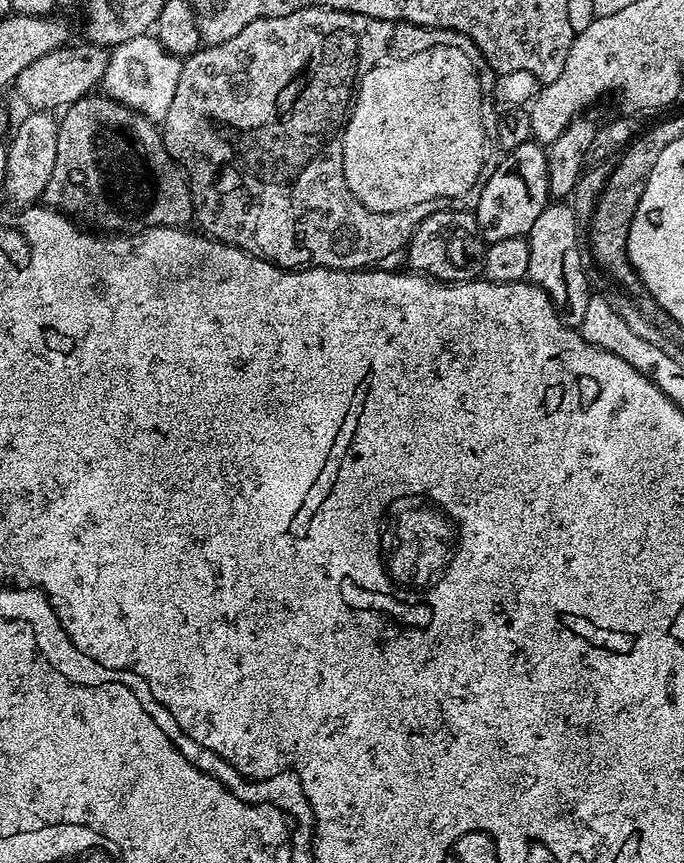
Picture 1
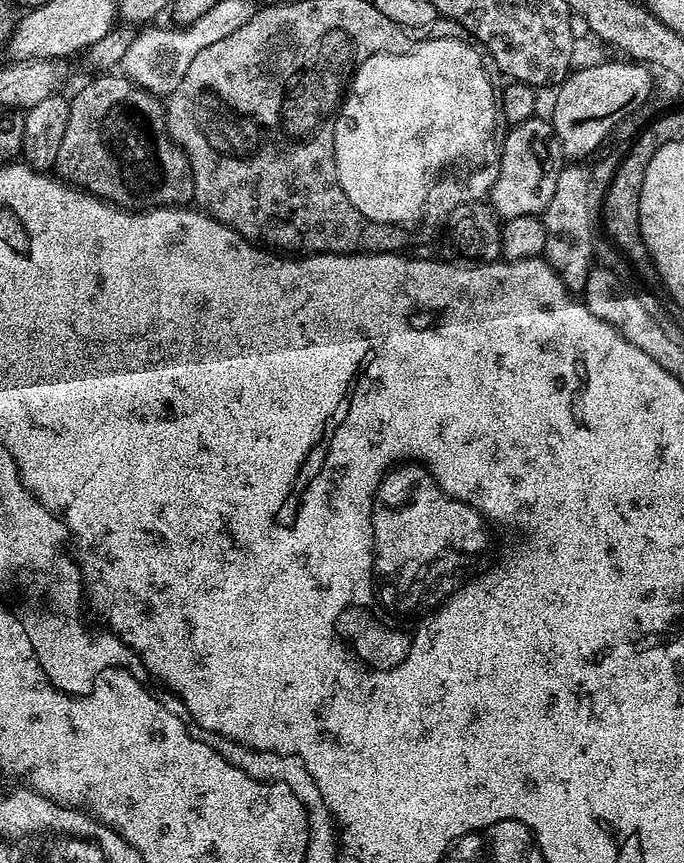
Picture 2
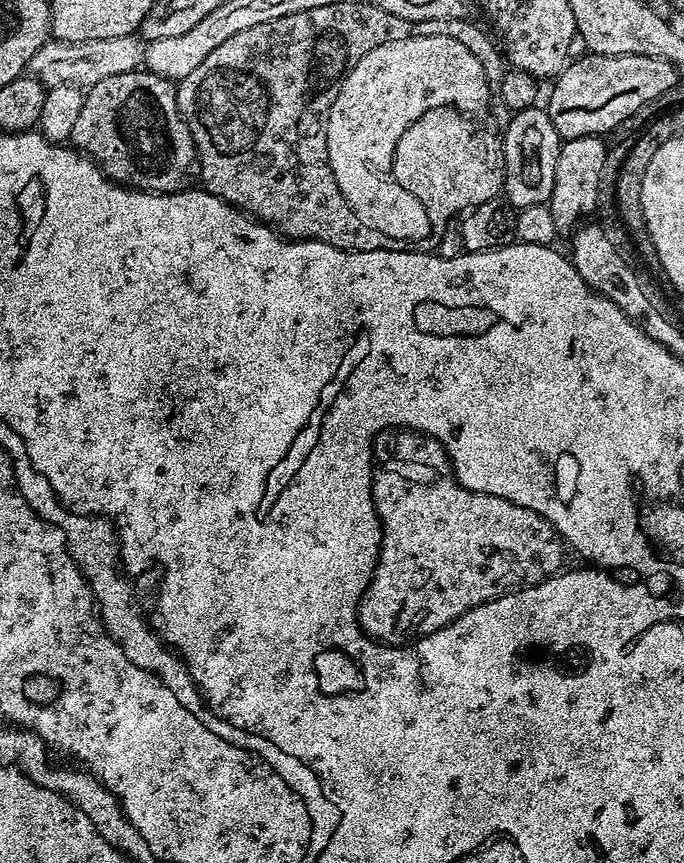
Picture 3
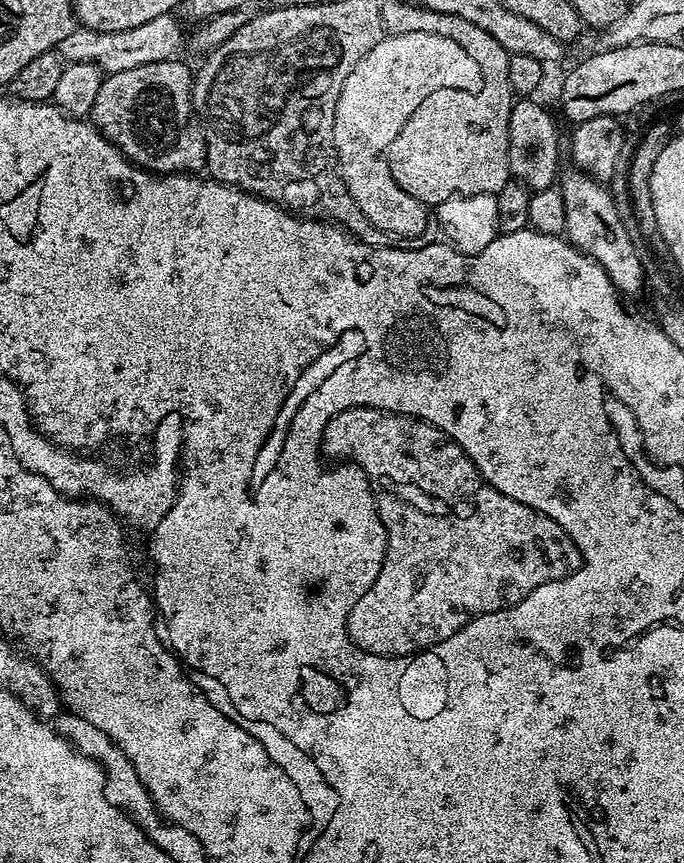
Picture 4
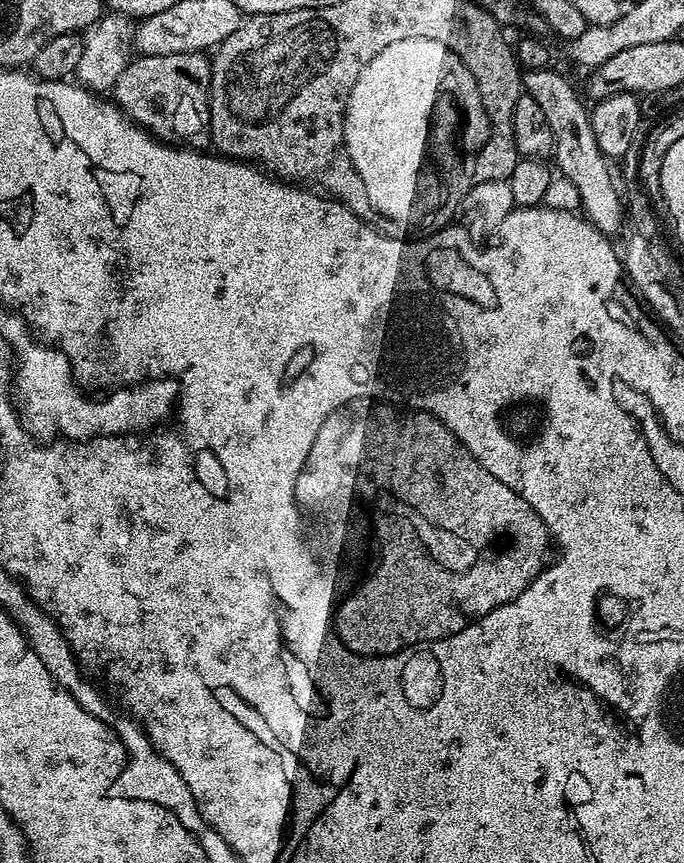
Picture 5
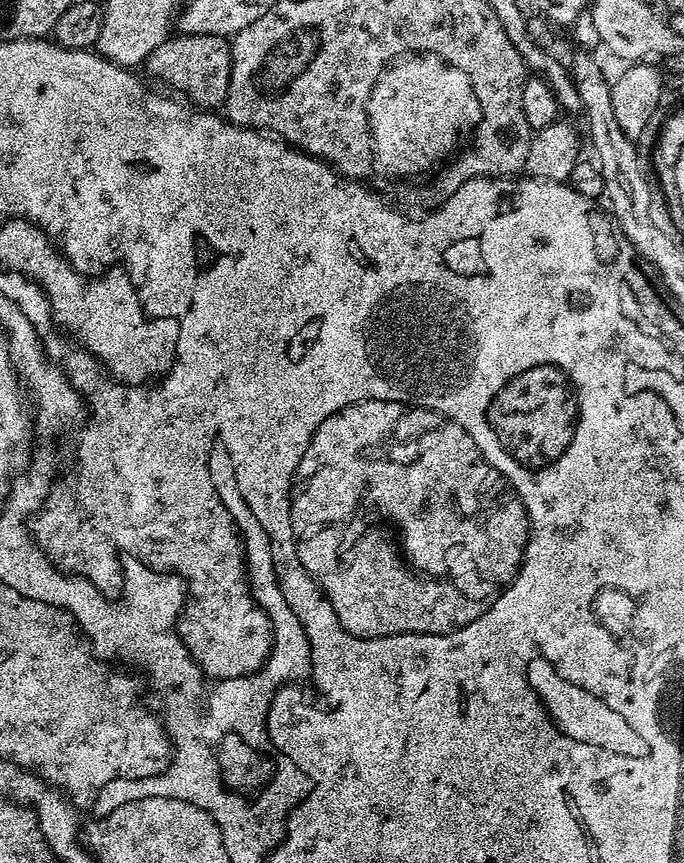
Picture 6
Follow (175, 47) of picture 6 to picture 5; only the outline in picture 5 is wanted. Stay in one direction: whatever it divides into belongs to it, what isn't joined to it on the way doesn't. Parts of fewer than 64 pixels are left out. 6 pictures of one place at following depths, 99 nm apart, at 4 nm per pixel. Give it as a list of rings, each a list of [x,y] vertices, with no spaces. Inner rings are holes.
[[[183,52],[182,54],[162,54],[161,56],[137,55],[129,59],[127,66],[118,74],[118,82],[110,89],[111,99],[126,113],[133,124],[148,129],[162,144],[203,149],[210,140],[205,113],[196,105],[196,100],[207,101],[208,83],[212,77],[212,65],[204,52]]]

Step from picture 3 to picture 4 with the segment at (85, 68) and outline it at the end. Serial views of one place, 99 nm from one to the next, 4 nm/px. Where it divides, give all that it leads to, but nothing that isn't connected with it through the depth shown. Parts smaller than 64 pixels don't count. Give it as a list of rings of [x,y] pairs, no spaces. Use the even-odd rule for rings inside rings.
[[[175,15],[150,18],[150,22],[142,22],[142,26],[134,26],[130,30],[117,32],[96,32],[92,28],[77,27],[58,45],[63,60],[69,64],[97,64],[101,72],[121,72],[134,70],[134,66],[146,66],[146,62],[162,62],[171,60],[180,48],[181,21]]]

